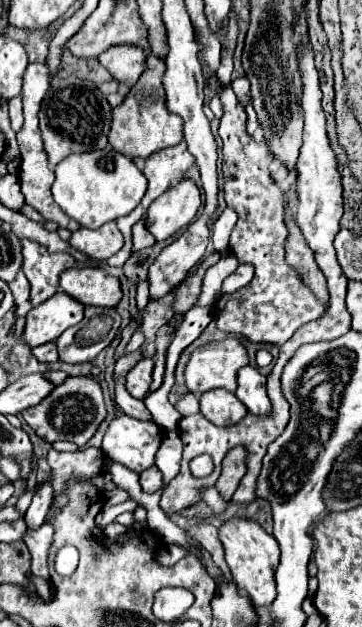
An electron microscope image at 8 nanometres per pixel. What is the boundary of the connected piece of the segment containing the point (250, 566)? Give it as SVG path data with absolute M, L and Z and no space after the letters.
M231 517L219 529L219 539L225 547L225 559L231 569L233 581L239 589L243 589L253 605L271 605L275 591L275 569L279 565L279 543L273 535L269 535L259 521L249 517Z

